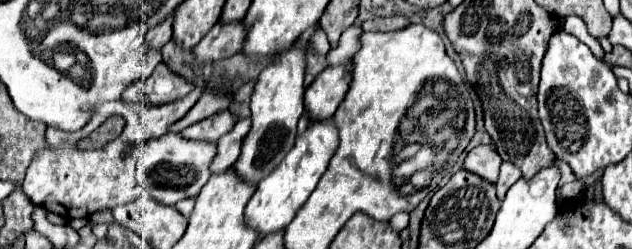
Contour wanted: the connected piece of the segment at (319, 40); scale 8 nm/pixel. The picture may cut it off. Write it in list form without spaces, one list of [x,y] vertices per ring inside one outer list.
[[[320,28],[314,36],[312,36],[312,40],[310,40],[310,46],[318,52],[318,54],[328,54],[328,50],[330,50],[330,44],[328,44],[328,40],[326,40],[326,34],[324,34],[324,30]]]

